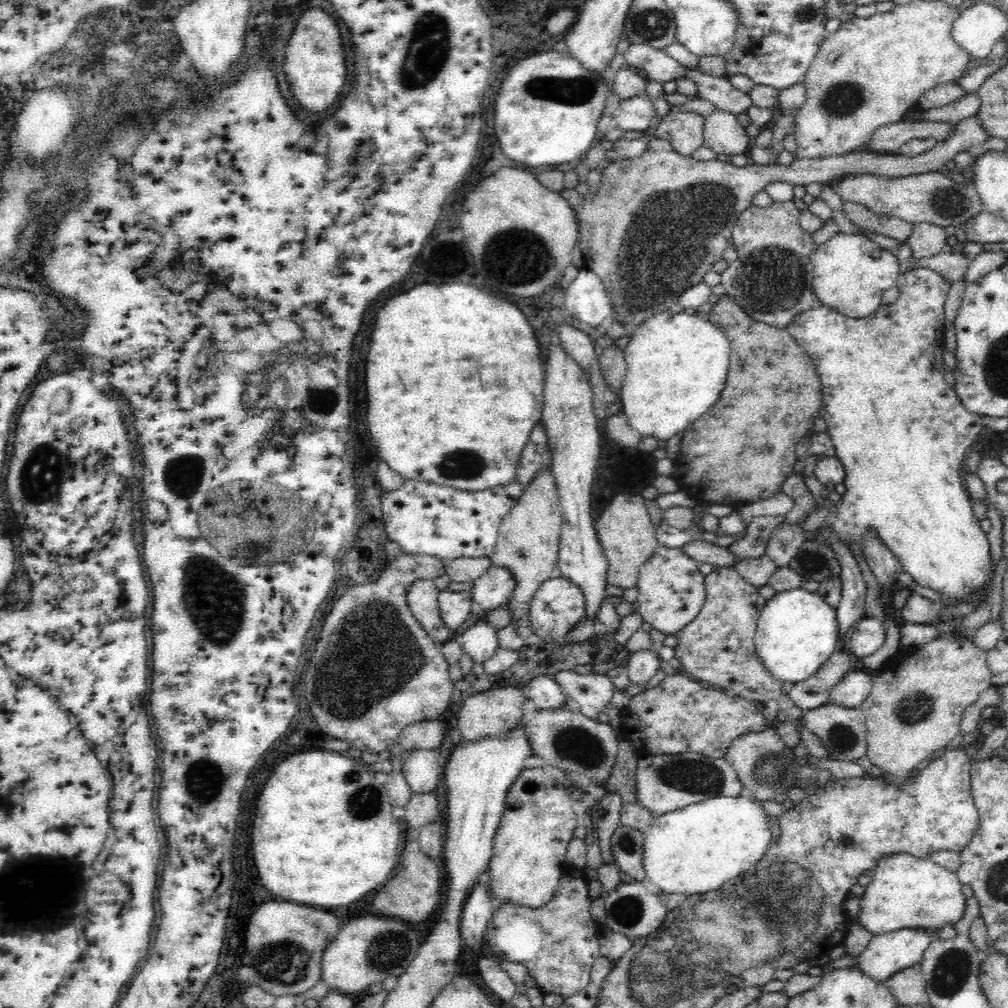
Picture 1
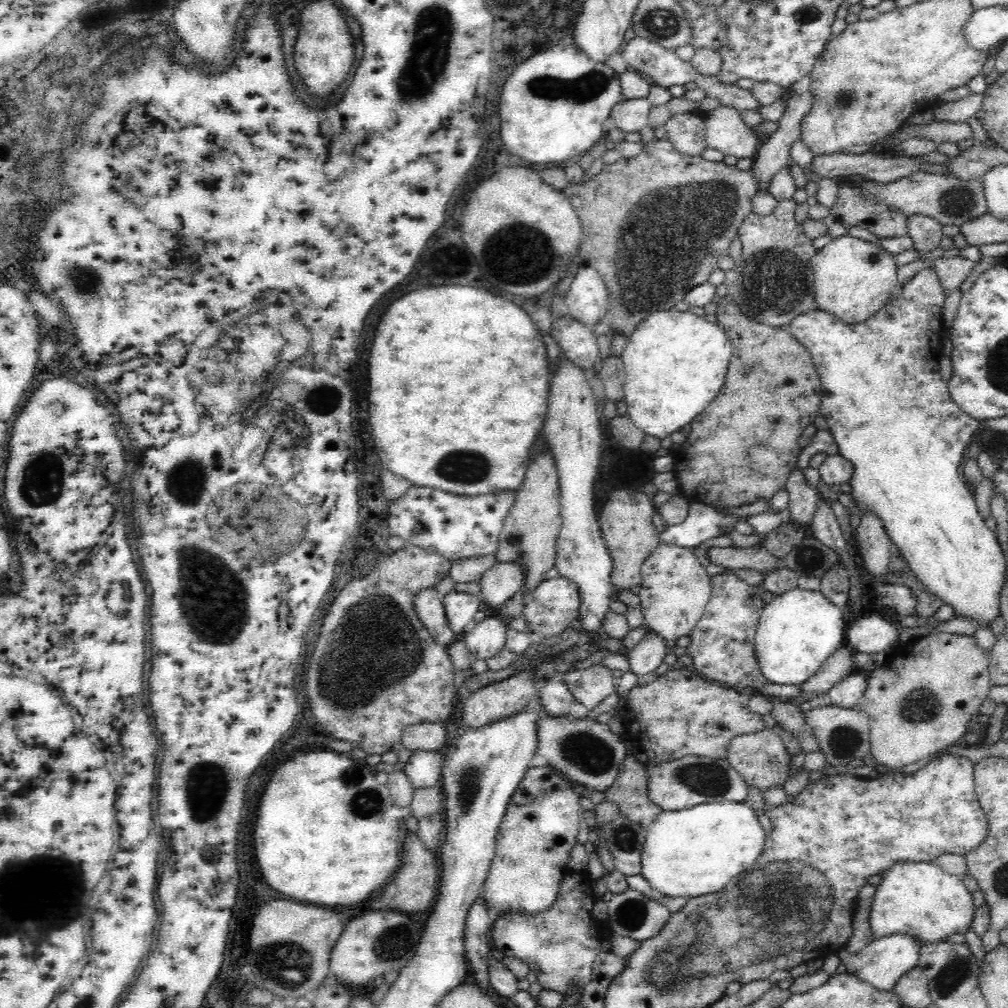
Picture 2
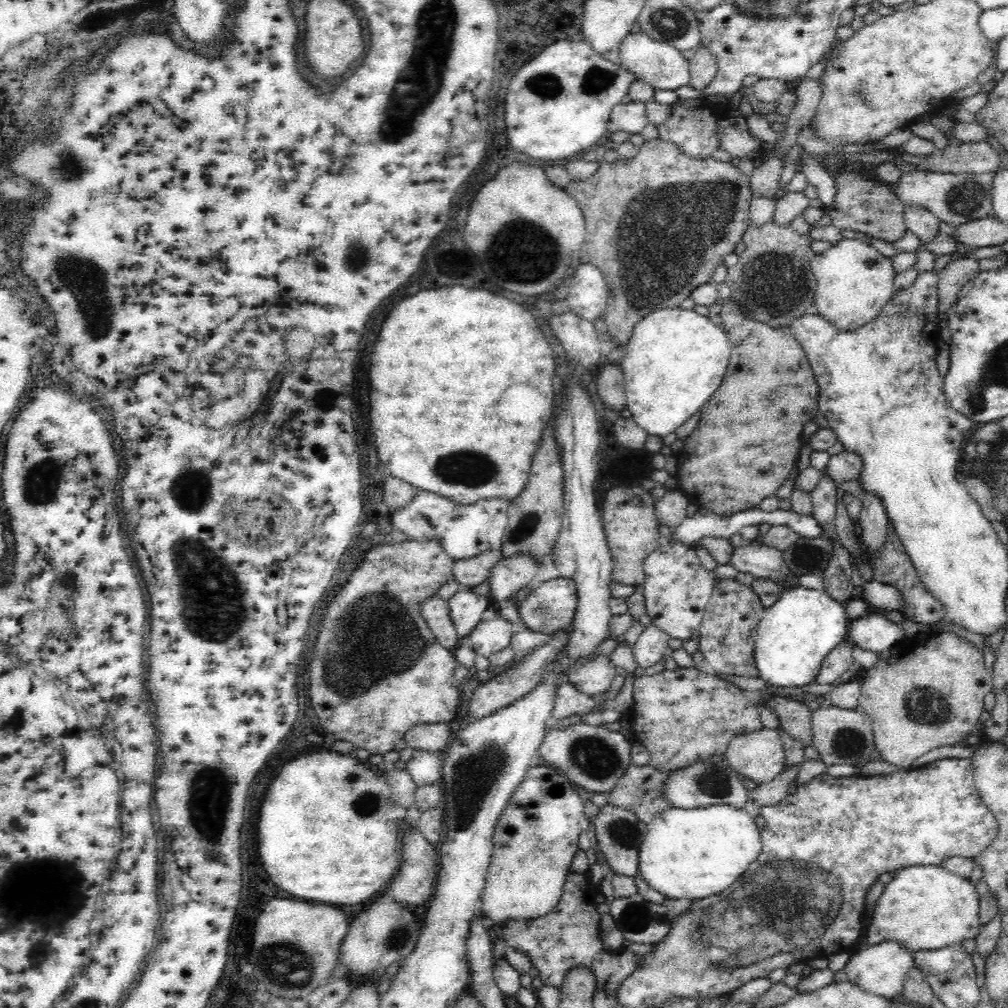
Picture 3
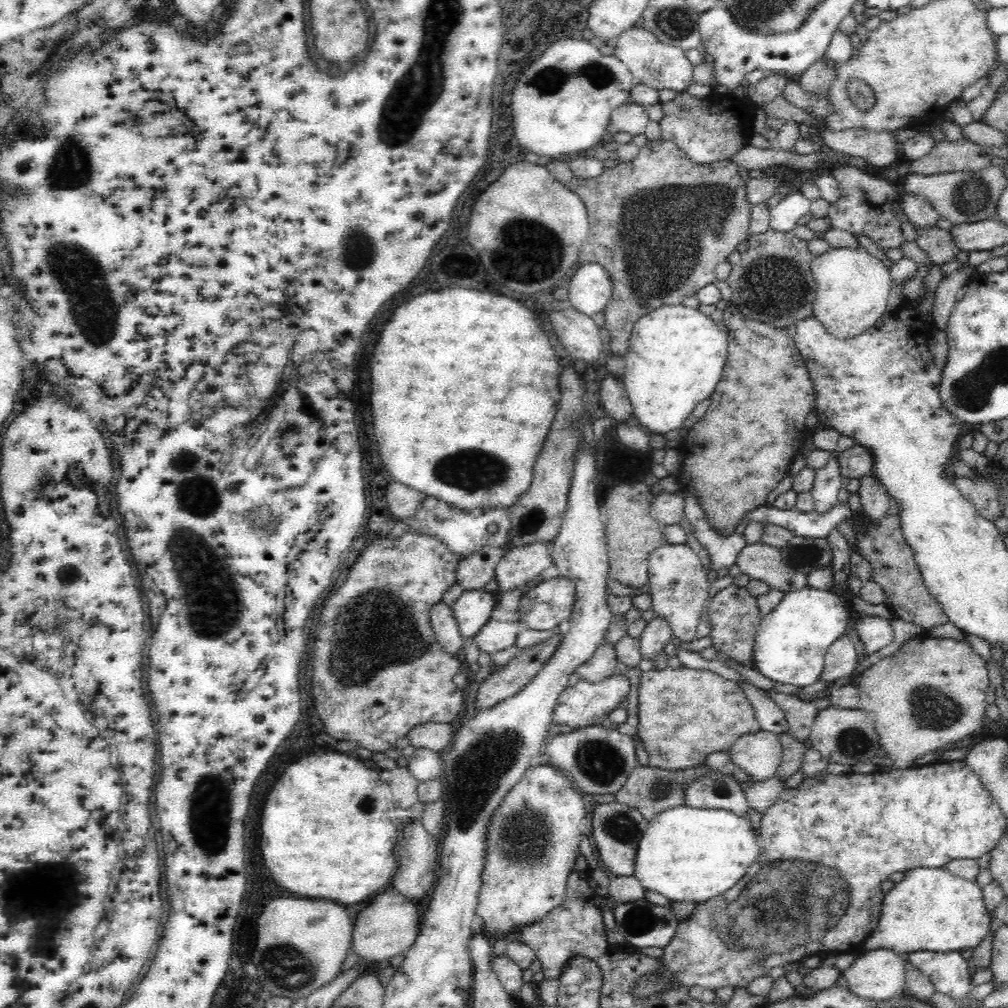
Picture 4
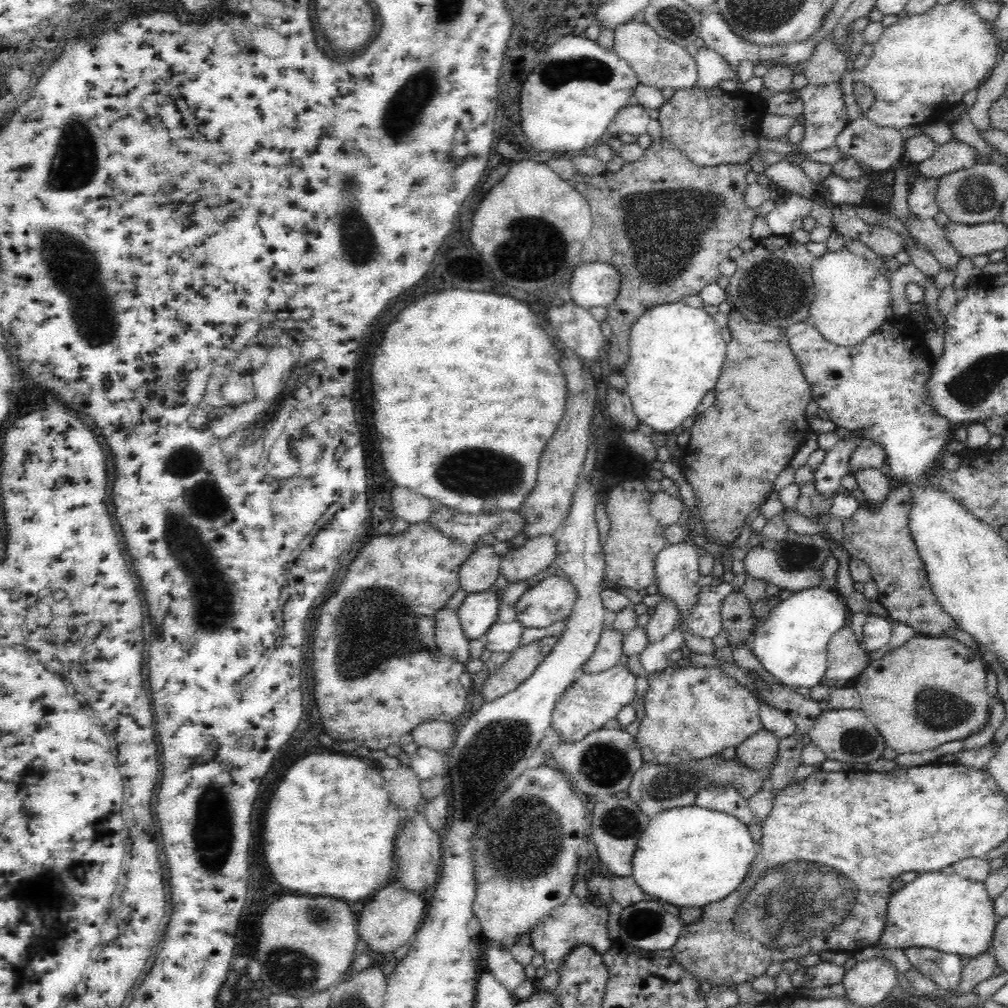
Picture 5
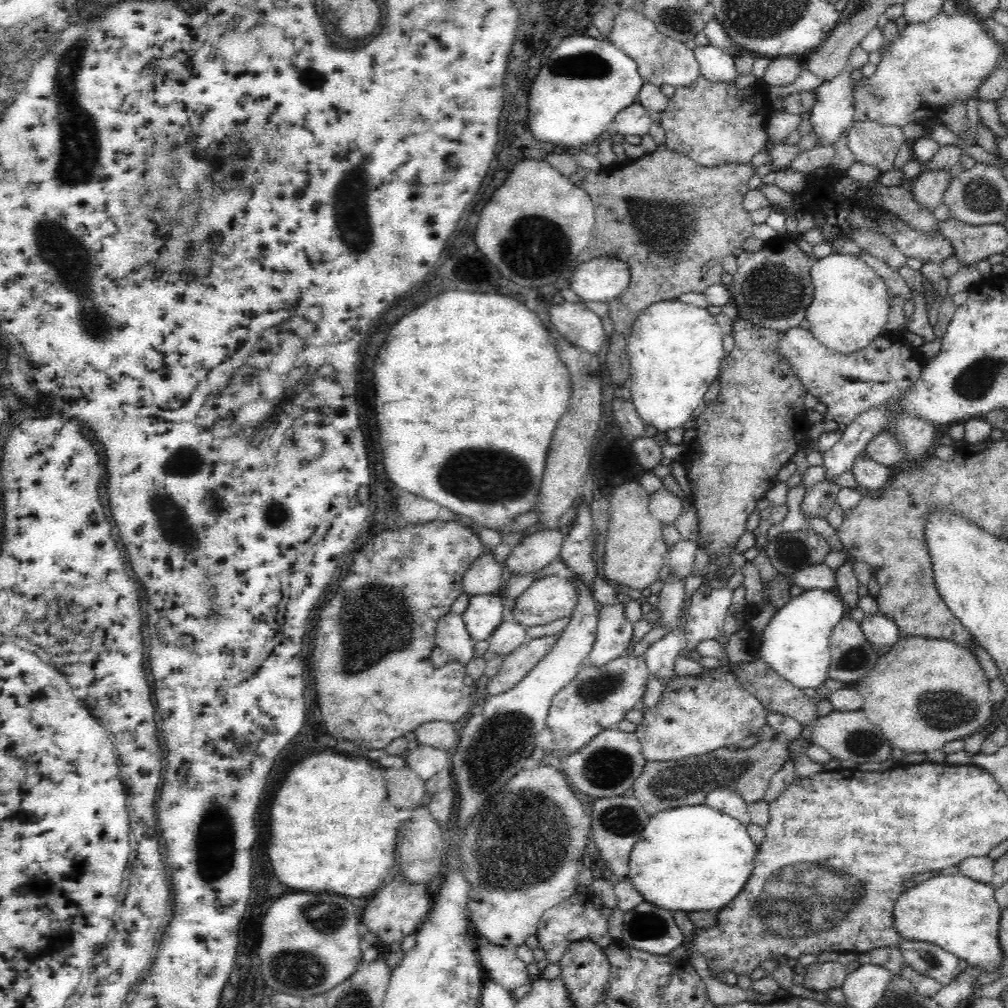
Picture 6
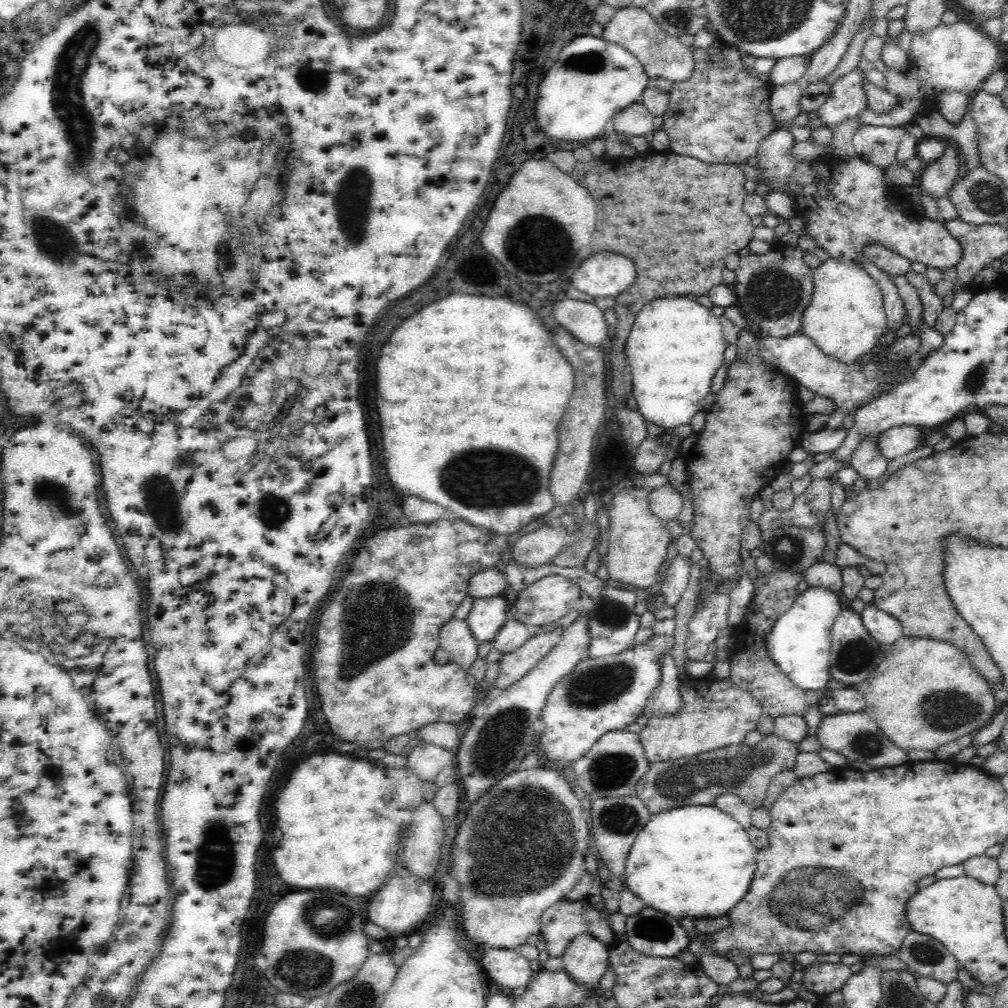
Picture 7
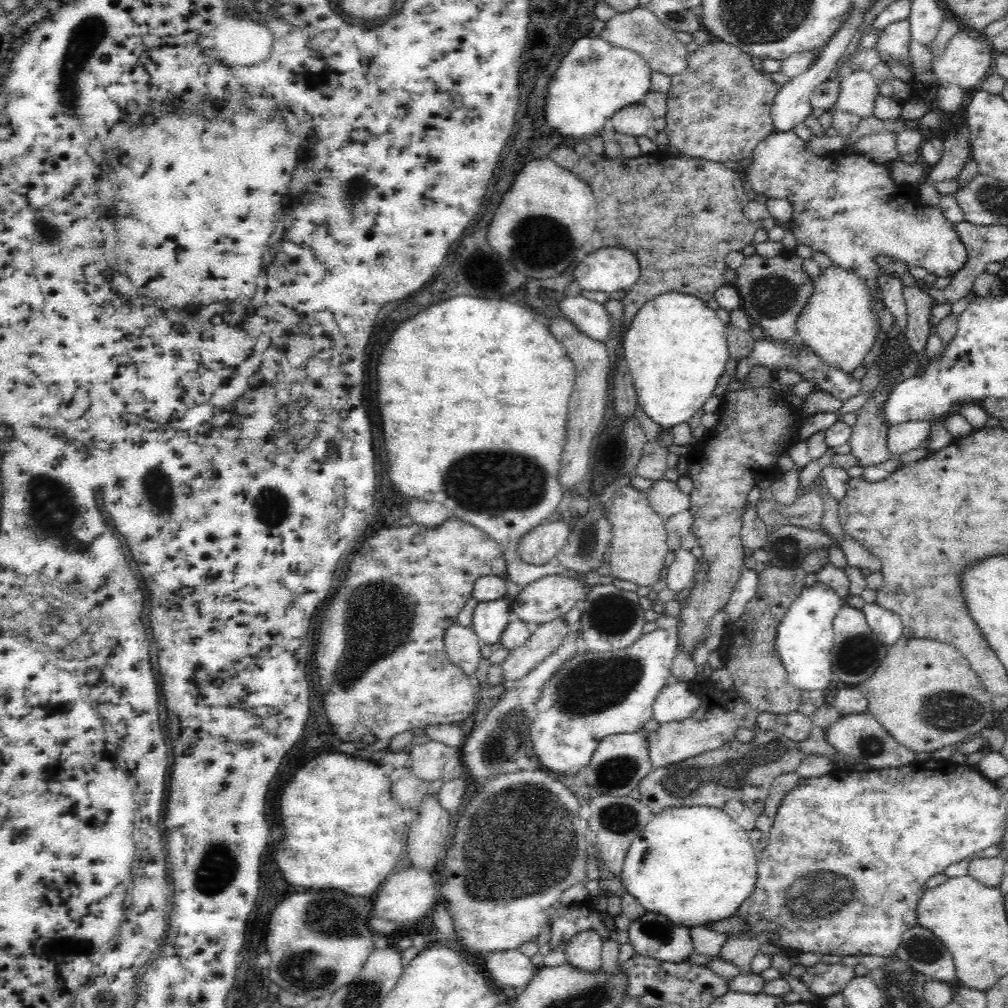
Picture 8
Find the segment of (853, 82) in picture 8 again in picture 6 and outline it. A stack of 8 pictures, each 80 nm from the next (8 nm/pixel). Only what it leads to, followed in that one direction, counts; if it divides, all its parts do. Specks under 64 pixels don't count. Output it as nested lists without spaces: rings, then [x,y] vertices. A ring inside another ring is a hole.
[[[843,70],[832,80],[823,81],[813,94],[815,102],[809,110],[809,121],[819,146],[834,146],[839,136],[855,121],[852,77]]]

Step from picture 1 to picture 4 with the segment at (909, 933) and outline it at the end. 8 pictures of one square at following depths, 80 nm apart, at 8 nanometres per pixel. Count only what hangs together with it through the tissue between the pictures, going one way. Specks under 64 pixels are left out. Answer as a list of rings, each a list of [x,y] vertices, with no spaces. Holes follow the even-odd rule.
[[[884,948],[864,951],[860,955],[857,951],[854,961],[843,971],[844,978],[847,980],[847,988],[860,998],[871,998],[877,1002],[899,995],[904,992],[907,958],[908,953],[896,953],[896,951]]]

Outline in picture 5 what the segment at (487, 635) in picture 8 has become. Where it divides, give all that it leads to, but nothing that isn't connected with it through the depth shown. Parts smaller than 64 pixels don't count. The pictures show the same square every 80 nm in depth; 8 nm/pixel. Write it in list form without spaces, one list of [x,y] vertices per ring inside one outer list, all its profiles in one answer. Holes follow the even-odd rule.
[[[491,589],[467,593],[460,603],[456,612],[464,636],[469,640],[480,638],[498,616],[498,592]]]

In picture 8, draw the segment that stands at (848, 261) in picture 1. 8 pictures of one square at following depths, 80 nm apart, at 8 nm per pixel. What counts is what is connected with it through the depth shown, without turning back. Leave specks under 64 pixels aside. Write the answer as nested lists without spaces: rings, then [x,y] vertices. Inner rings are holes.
[[[832,263],[813,278],[812,296],[797,318],[798,337],[828,366],[851,374],[863,364],[882,332],[880,320],[873,309],[875,304],[873,290],[865,284],[864,278]]]

